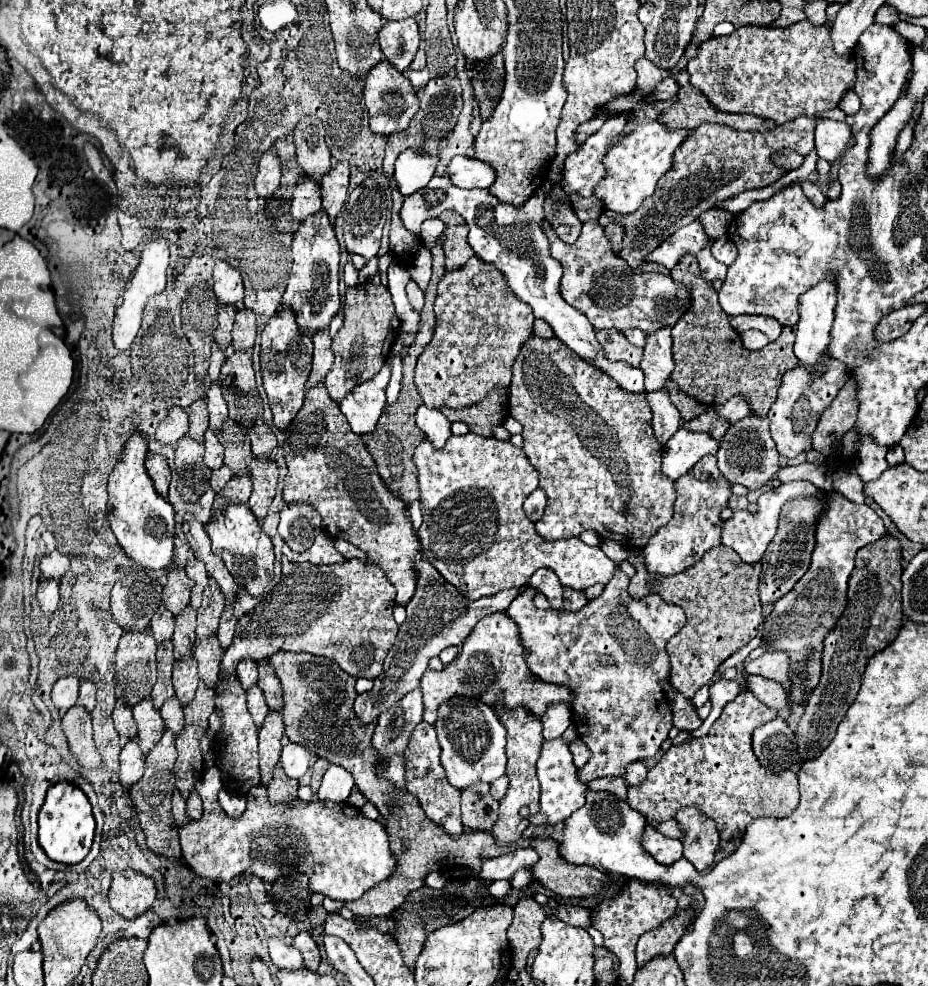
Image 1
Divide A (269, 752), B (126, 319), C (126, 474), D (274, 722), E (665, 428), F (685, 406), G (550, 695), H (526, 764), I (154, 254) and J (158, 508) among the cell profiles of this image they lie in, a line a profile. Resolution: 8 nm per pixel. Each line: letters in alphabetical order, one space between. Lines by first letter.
A D
B I
C J
E
F
G
H

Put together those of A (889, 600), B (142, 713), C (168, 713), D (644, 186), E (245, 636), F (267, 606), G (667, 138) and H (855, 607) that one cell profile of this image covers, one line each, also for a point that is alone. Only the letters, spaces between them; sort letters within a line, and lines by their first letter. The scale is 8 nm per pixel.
A H
B
C
D G
E F

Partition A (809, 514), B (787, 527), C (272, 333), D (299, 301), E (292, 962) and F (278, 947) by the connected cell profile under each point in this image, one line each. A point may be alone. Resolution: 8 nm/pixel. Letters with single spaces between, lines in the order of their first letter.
A B
C
D
E F

